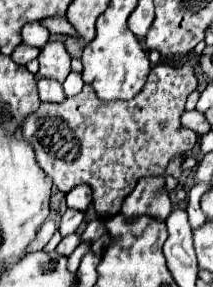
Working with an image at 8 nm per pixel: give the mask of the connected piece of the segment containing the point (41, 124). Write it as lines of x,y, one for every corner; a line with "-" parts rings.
159,63
151,69
143,91
131,101
103,103
91,85
63,103
41,103
23,123
23,137
33,145
39,167
63,193
87,183
93,189
93,205
101,217
117,215
121,201
133,191
137,179
163,175
169,161
193,149
197,133
179,123
185,99
197,89
197,77
189,63
173,67

